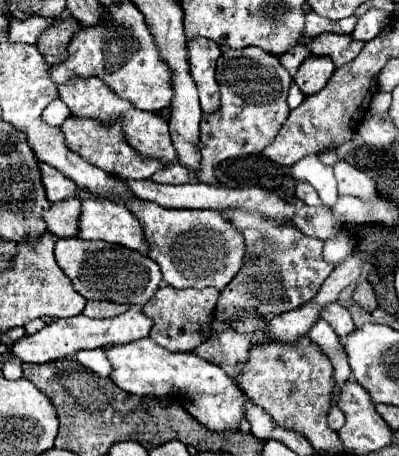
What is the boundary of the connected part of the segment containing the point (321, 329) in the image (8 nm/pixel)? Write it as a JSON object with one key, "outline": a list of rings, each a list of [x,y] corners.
{"outline":[[[319,319],[313,329],[309,331],[307,335],[319,349],[321,353],[325,353],[329,357],[329,361],[333,363],[333,379],[335,379],[335,399],[333,403],[337,401],[337,393],[341,389],[341,385],[349,379],[351,375],[351,369],[347,365],[347,353],[345,353],[345,347],[341,343],[341,337],[333,331],[333,327],[325,321],[325,319]]]}

